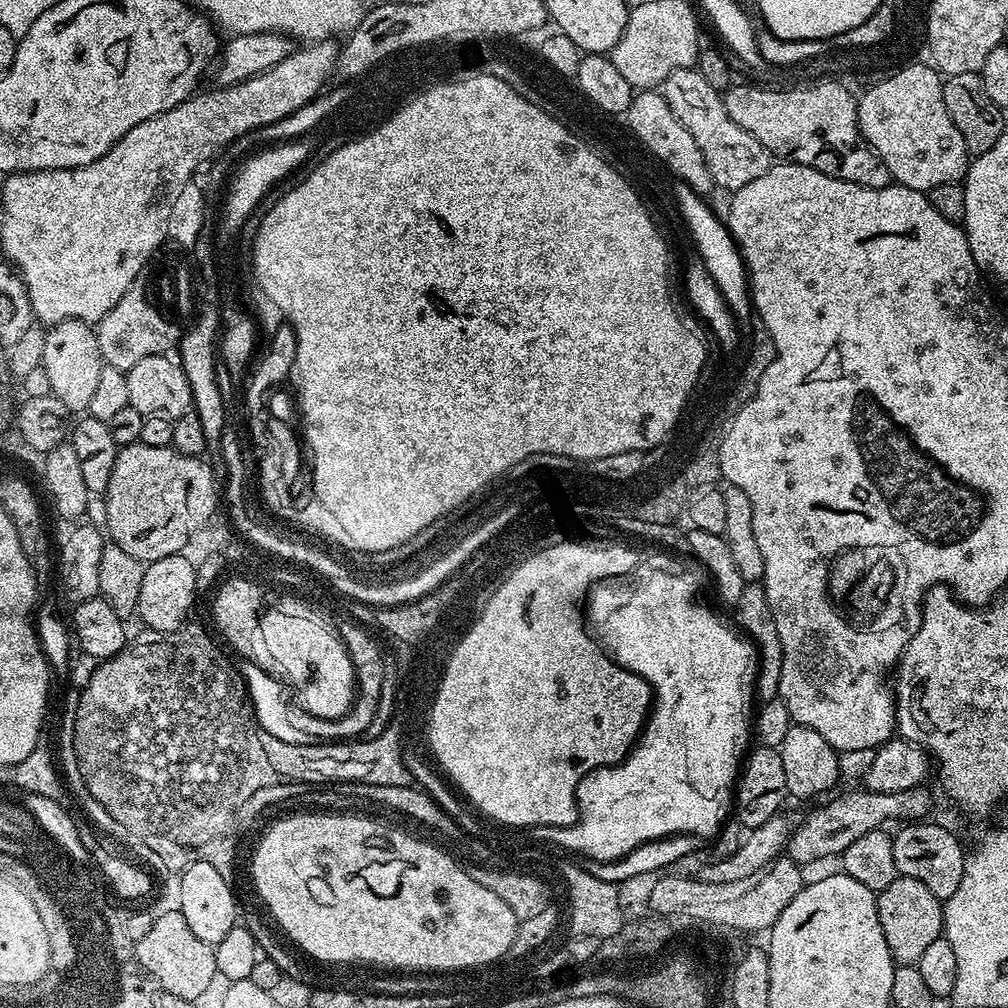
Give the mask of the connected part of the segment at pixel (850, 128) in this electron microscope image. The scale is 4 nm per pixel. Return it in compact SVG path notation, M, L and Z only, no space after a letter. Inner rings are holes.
M736 82L723 93L723 97L726 114L730 114L746 134L758 138L773 157L793 164L815 165L820 162L816 160L828 152L832 164L821 163L819 169L822 174L837 176L867 188L884 188L893 183L892 175L864 141L856 113L858 100L853 93L844 92L847 86L847 83L843 88L825 85L791 95L769 95L763 86L755 88L752 84Z

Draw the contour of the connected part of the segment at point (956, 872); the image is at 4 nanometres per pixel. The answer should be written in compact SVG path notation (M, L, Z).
M908 822L903 825L900 833L892 836L894 846L894 866L901 876L909 876L922 886L927 886L930 894L939 900L946 901L958 890L958 882L962 882L964 873L964 858L966 848L960 845L960 840L948 828L940 824L928 822Z

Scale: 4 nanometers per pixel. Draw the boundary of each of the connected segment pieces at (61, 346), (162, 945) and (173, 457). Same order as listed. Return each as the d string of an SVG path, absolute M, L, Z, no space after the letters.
M63 320L45 331L46 347L42 349L42 362L46 378L50 378L50 393L66 402L69 413L80 414L87 409L95 383L102 367L100 351L96 345L93 325L82 320Z
M179 910L164 912L153 919L150 931L140 945L140 956L144 964L168 985L170 994L193 1002L199 1001L199 996L218 976L215 947L202 942L202 938L194 938L194 930L186 926L186 918L182 918Z
M131 444L116 453L114 470L110 470L110 482L102 493L105 502L106 536L111 543L122 546L126 554L143 560L145 565L158 558L180 554L191 535L217 515L216 476L212 468L199 456L187 456L169 446Z

